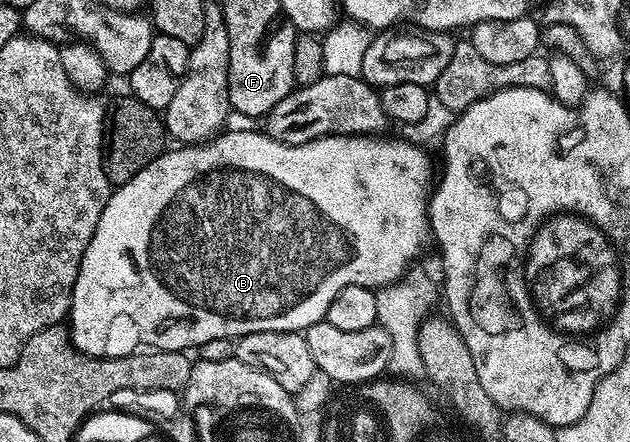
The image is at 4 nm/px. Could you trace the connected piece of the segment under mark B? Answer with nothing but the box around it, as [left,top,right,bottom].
[69,130,433,356]

